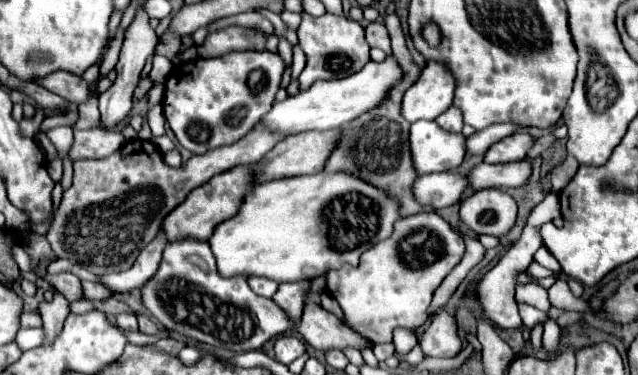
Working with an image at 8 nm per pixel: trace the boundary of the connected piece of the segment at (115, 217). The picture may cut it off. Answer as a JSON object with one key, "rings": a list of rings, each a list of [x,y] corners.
{"rings":[[[256,126],[256,130],[248,132],[236,144],[210,150],[204,156],[192,156],[180,168],[168,166],[156,144],[138,138],[126,142],[126,146],[106,158],[76,160],[72,186],[62,194],[46,240],[58,258],[80,264],[92,274],[104,276],[128,270],[140,250],[158,234],[164,216],[184,202],[190,190],[230,168],[256,164],[280,140],[276,134],[268,134],[268,130]]]}

